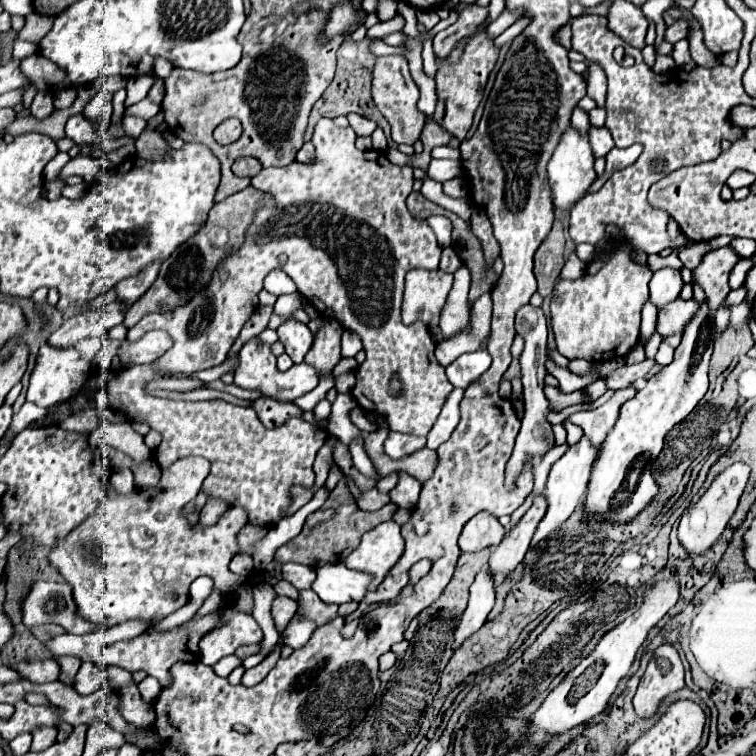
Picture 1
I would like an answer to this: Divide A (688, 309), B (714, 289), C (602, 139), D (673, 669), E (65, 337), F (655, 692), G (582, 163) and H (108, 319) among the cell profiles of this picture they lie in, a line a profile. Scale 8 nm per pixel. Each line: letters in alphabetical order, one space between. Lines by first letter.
A
B
C
D F
E H
G

